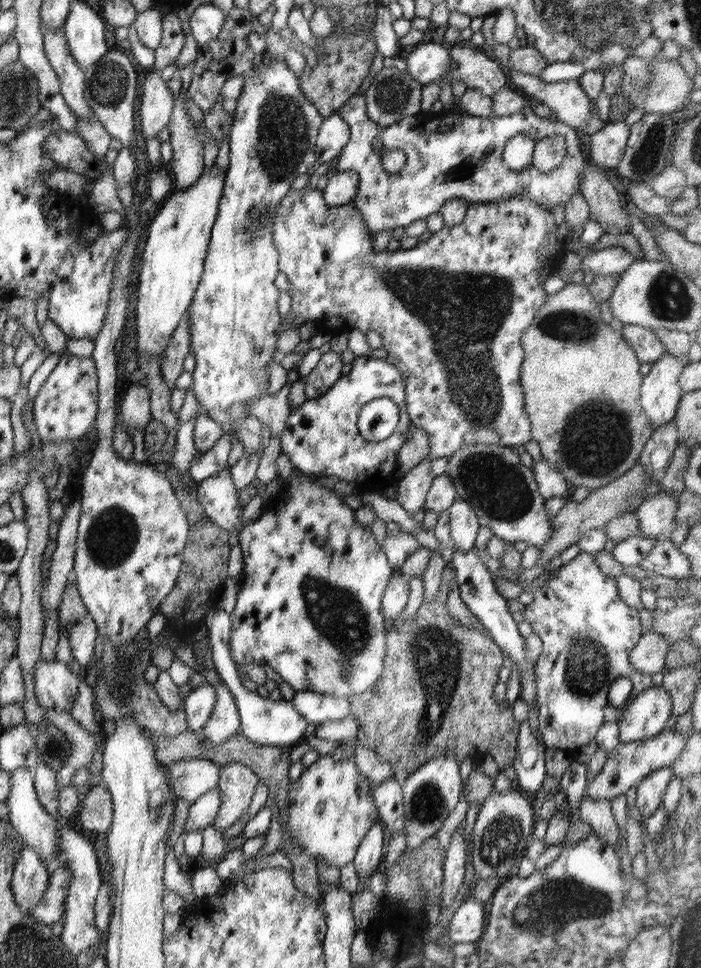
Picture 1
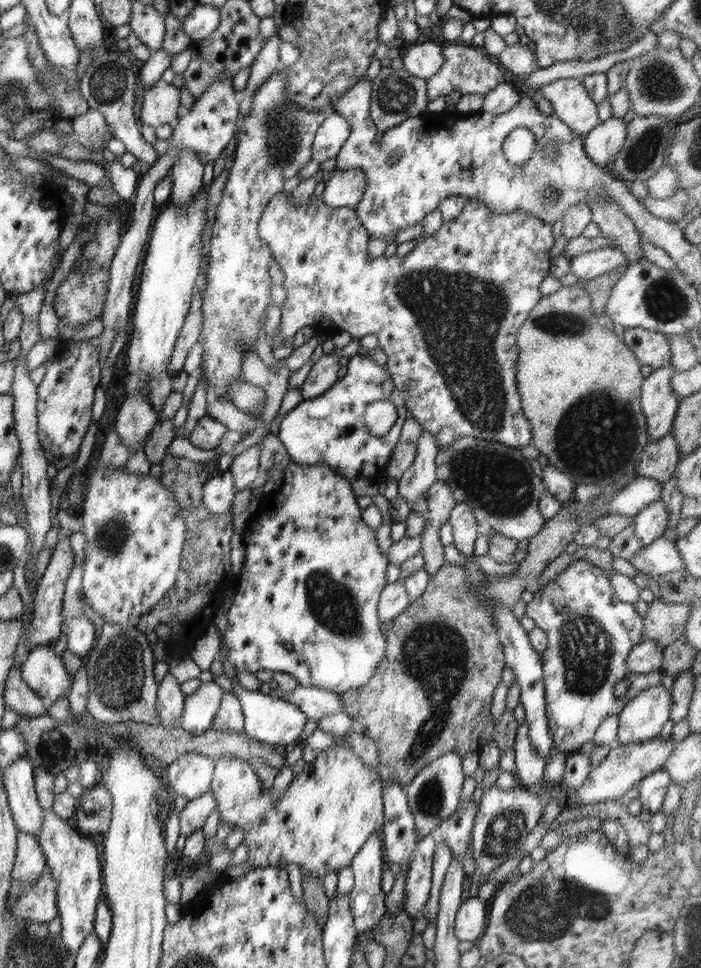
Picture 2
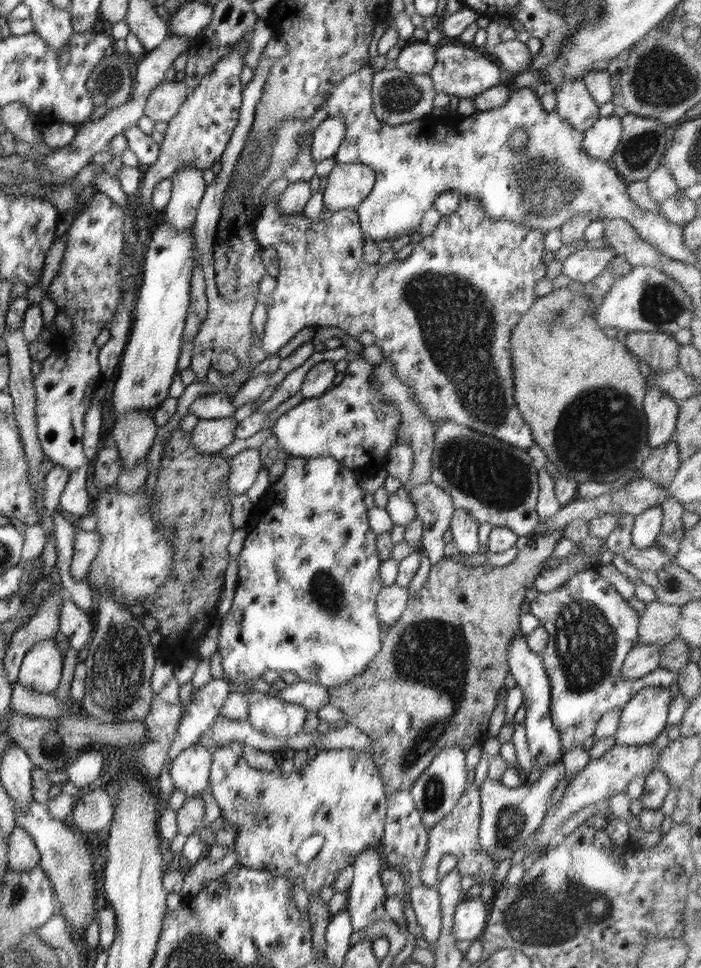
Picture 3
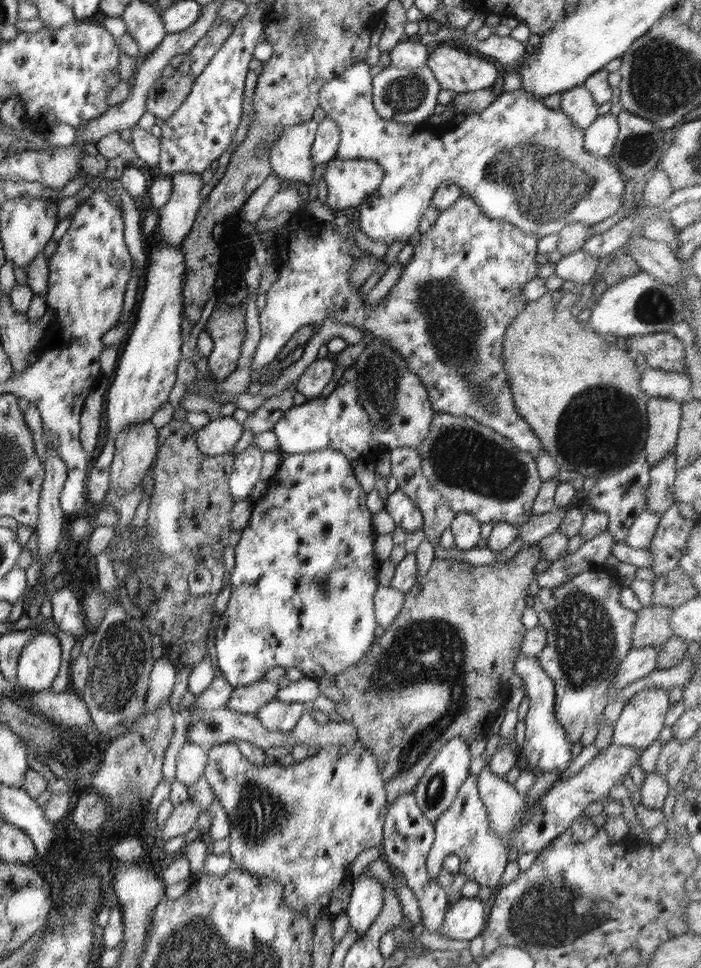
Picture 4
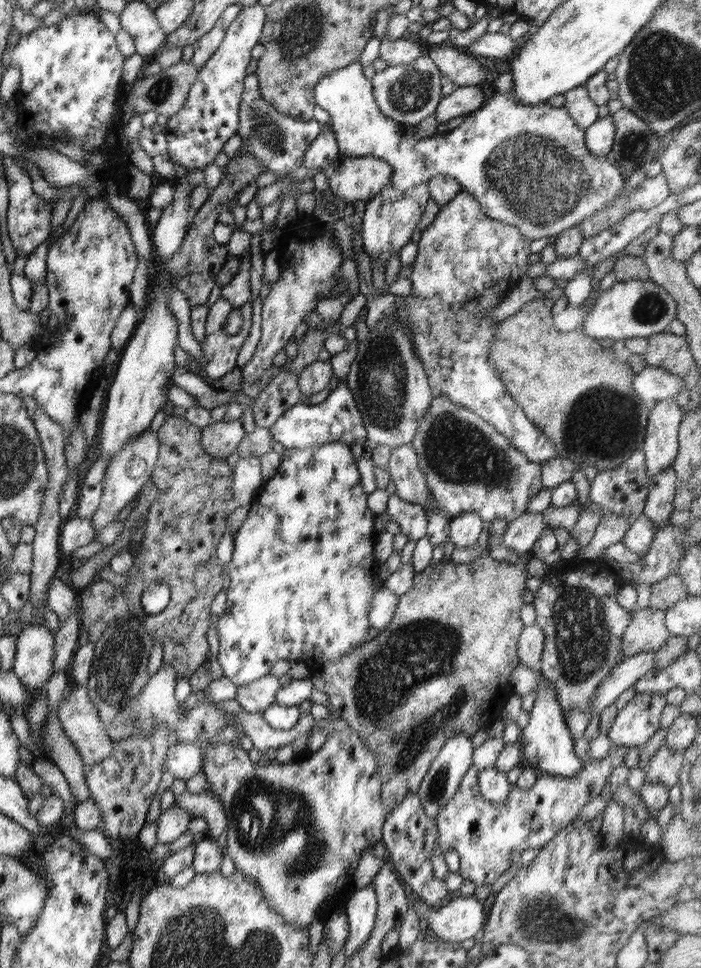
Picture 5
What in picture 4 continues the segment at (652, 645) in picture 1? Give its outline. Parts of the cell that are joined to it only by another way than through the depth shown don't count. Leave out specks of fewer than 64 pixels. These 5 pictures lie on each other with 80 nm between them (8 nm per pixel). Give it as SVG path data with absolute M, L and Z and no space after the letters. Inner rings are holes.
M658 647L631 648L628 656L618 666L614 675L611 691L620 690L636 680L640 680L653 673L657 666Z

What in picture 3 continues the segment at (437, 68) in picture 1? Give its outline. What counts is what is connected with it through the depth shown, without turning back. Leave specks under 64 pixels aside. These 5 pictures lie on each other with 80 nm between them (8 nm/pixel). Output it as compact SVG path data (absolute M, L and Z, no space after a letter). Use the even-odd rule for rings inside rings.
M409 41L396 58L397 67L410 74L429 74L436 64L436 47L427 41Z

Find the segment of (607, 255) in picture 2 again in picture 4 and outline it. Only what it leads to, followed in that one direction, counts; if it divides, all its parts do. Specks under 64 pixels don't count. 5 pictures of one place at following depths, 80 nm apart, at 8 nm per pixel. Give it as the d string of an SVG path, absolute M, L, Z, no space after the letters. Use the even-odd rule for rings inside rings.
M584 250L563 256L554 266L554 275L575 283L588 283L596 276L601 258L594 258Z

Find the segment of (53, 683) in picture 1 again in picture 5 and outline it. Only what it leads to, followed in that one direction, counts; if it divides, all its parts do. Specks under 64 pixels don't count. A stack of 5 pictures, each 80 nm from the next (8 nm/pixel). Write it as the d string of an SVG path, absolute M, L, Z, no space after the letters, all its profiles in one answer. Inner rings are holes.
M26 624L16 635L12 671L30 690L47 684L54 671L54 634L44 625Z

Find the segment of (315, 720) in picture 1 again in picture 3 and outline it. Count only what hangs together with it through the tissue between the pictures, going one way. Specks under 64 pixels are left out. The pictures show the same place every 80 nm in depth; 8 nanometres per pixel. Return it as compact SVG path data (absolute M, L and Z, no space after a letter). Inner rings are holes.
M299 681L278 691L278 697L292 704L299 704L306 710L318 712L322 706L331 702L326 687Z

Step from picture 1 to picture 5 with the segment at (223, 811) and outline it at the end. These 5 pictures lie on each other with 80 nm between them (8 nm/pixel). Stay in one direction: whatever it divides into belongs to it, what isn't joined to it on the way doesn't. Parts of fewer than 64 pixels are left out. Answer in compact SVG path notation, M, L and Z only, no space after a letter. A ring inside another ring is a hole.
M352 728L332 735L314 753L307 751L289 763L274 761L268 766L252 762L242 746L209 744L202 772L213 794L223 802L227 818L225 854L232 857L236 871L256 883L269 905L288 922L308 929L314 916L322 918L325 914L320 904L355 890L354 872L360 857L367 846L381 842L389 810L381 797L376 757Z

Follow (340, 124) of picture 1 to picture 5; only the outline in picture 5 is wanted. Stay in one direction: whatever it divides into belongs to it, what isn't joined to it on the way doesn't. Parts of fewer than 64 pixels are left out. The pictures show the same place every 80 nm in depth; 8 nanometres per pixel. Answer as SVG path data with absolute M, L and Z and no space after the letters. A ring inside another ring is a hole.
M323 128L306 150L303 165L308 169L324 169L341 158L333 128Z

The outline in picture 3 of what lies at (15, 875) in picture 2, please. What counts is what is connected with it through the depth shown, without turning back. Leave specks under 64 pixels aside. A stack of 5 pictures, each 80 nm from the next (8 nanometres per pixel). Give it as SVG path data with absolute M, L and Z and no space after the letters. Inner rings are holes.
M16 826L9 840L8 864L14 872L30 871L39 866L40 851L36 848L30 833Z

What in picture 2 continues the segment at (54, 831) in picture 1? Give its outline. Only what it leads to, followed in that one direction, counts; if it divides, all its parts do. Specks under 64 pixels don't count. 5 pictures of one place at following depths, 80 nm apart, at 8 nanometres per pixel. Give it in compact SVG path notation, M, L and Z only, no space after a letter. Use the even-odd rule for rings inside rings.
M26 756L2 768L3 785L16 828L24 834L39 836L43 808L37 799L34 778L35 765Z

